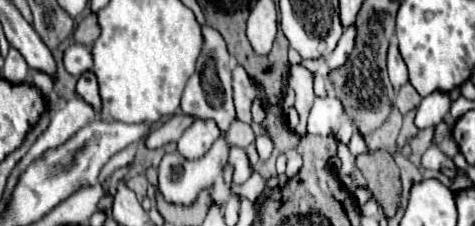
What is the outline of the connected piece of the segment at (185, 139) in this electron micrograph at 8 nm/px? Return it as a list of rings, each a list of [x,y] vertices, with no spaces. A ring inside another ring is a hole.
[[[197,118],[179,138],[179,152],[185,158],[201,158],[201,154],[205,154],[205,150],[209,150],[209,146],[221,136],[217,124],[213,120],[201,120]]]

